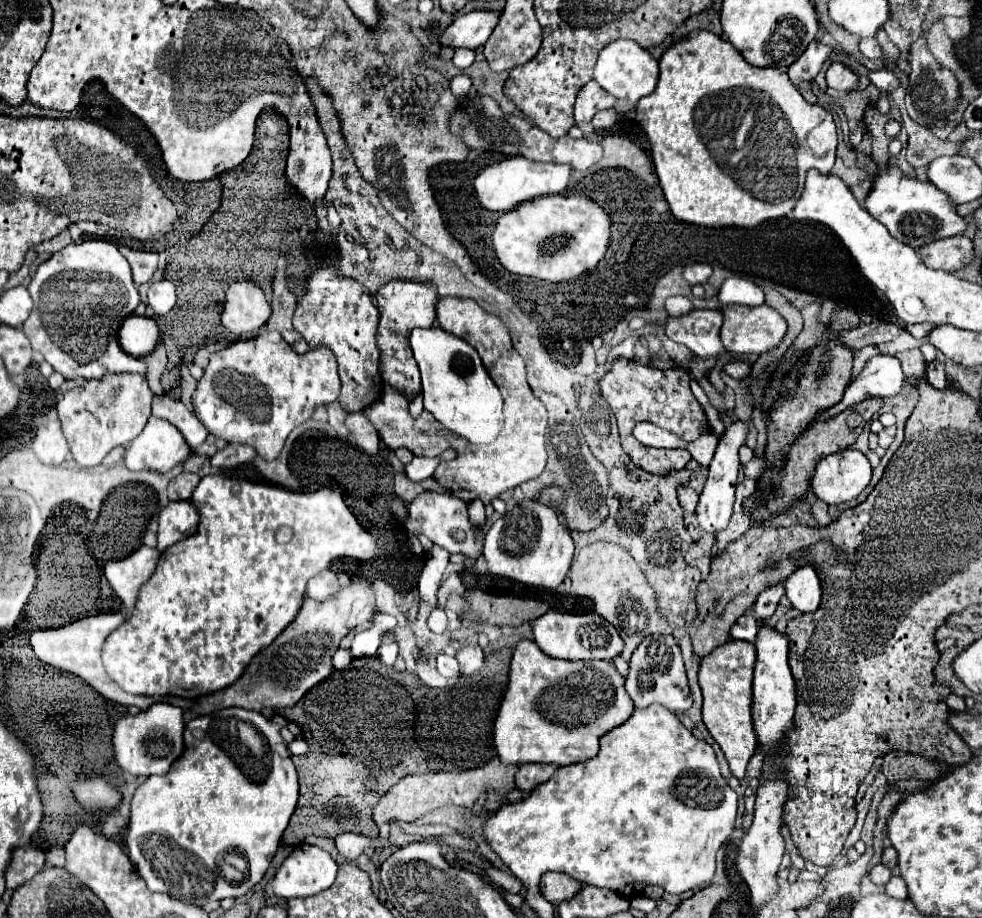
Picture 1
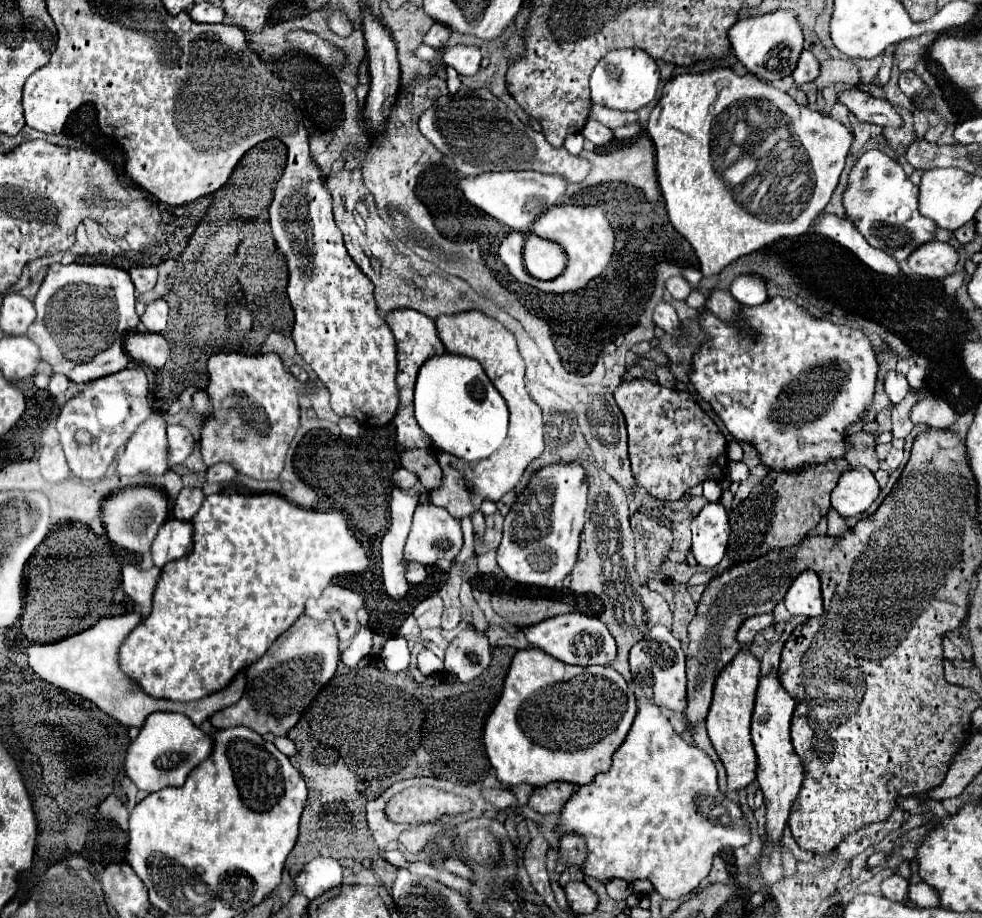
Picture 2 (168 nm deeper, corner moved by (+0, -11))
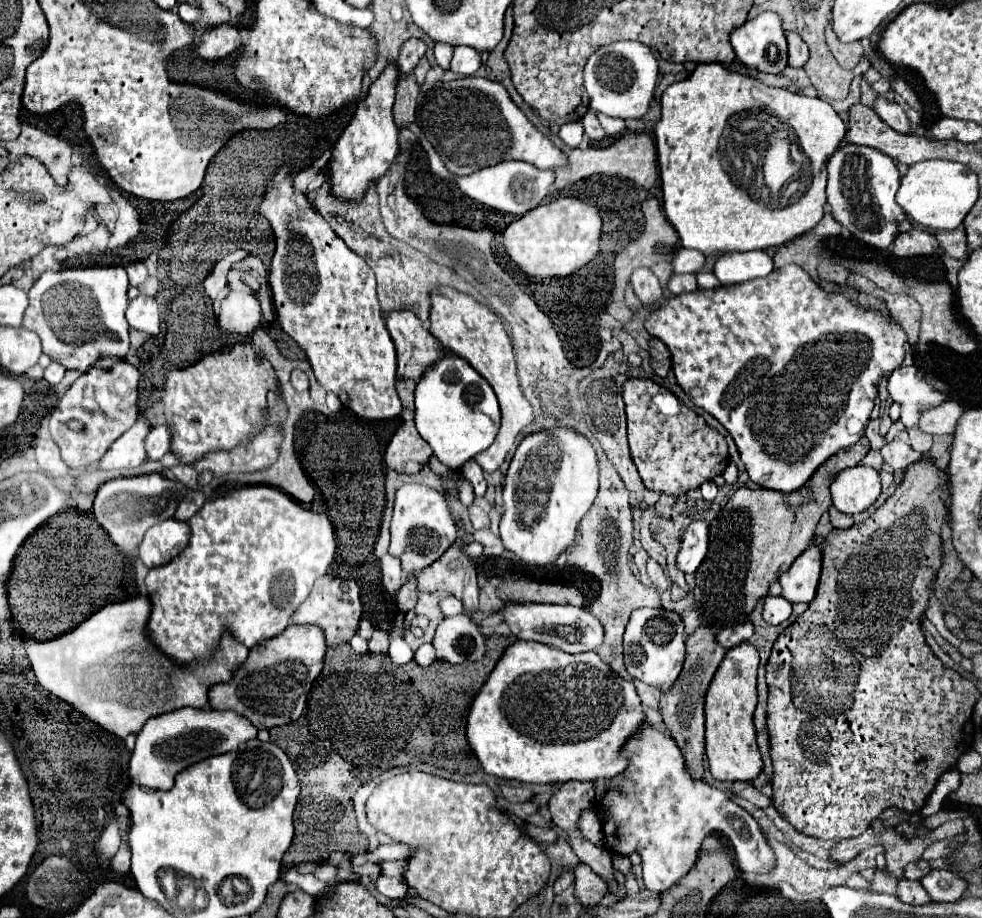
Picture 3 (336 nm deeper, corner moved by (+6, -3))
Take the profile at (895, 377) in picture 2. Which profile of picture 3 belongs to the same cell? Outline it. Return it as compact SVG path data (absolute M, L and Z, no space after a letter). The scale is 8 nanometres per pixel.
M899 366L893 370L887 388L891 398L901 404L901 422L907 428L917 426L925 410L949 400L947 384L931 374L923 374L917 366Z

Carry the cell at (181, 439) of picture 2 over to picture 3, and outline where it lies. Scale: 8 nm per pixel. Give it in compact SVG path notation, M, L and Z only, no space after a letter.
M165 424L153 426L147 434L147 440L145 440L147 458L149 460L161 460L163 454L169 452L169 446L171 446L171 430Z

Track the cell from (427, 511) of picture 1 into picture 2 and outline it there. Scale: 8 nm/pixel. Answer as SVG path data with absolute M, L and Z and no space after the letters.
M431 502L417 506L417 510L413 514L411 532L409 532L409 538L405 544L405 558L407 560L415 560L425 566L431 566L439 558L453 560L459 554L461 546L463 546L463 532L461 532L459 520L455 520L445 508L435 506Z

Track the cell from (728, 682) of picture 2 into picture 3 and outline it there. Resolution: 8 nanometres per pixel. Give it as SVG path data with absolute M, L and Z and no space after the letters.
M743 642L725 654L709 684L705 700L705 754L715 780L755 780L763 770L753 724L753 712L757 708L757 666L759 652L753 644Z

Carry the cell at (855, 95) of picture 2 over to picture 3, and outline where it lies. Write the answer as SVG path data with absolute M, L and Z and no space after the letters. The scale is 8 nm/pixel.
M877 98L875 102L875 112L881 116L881 120L891 126L895 132L901 134L911 134L911 126L909 126L909 118L905 116L903 108L895 102L887 102L885 98Z

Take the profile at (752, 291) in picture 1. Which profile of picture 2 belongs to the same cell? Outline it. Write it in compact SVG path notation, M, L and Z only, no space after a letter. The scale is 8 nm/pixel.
M739 276L731 284L733 298L743 306L759 306L767 300L767 290L761 278L757 276Z

